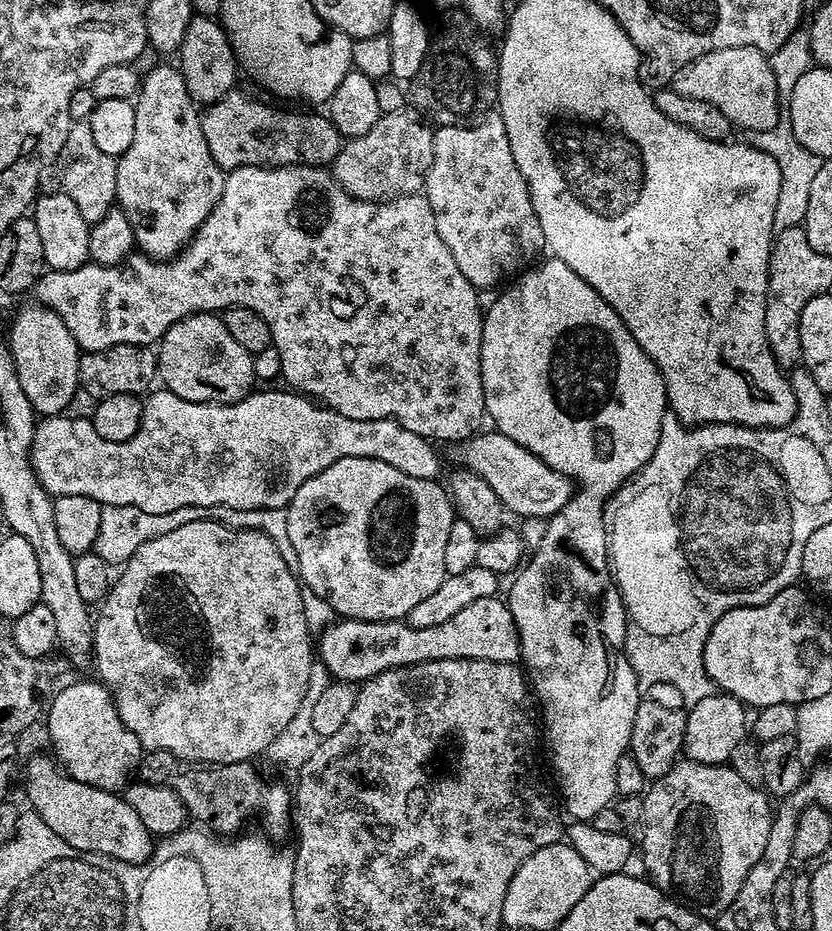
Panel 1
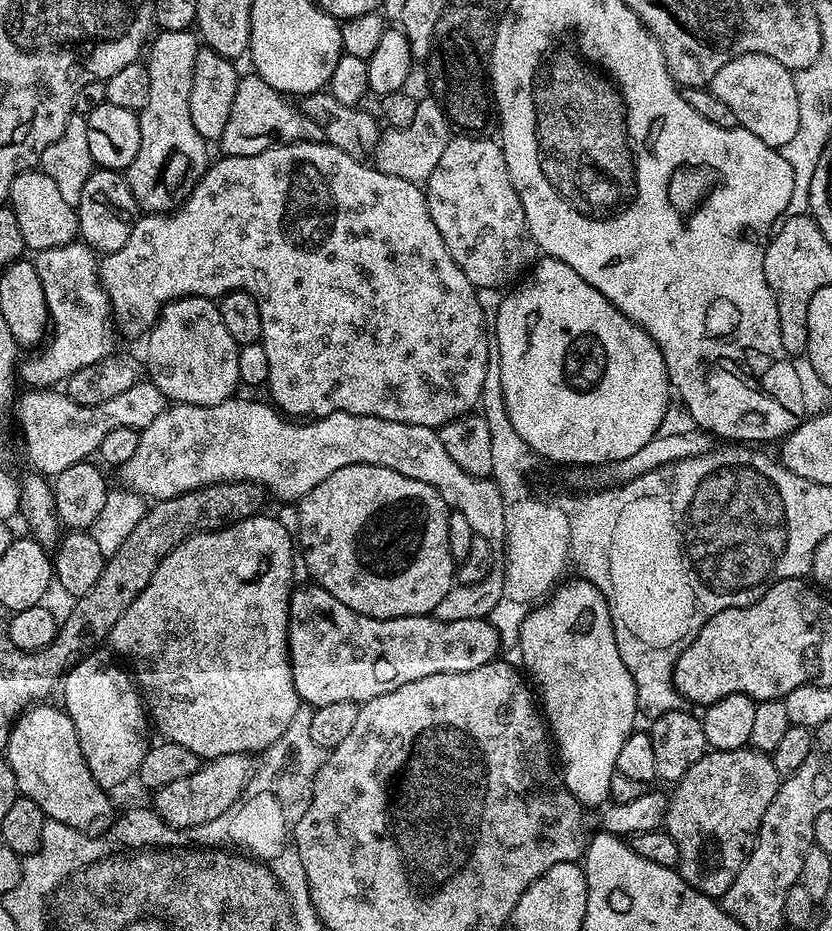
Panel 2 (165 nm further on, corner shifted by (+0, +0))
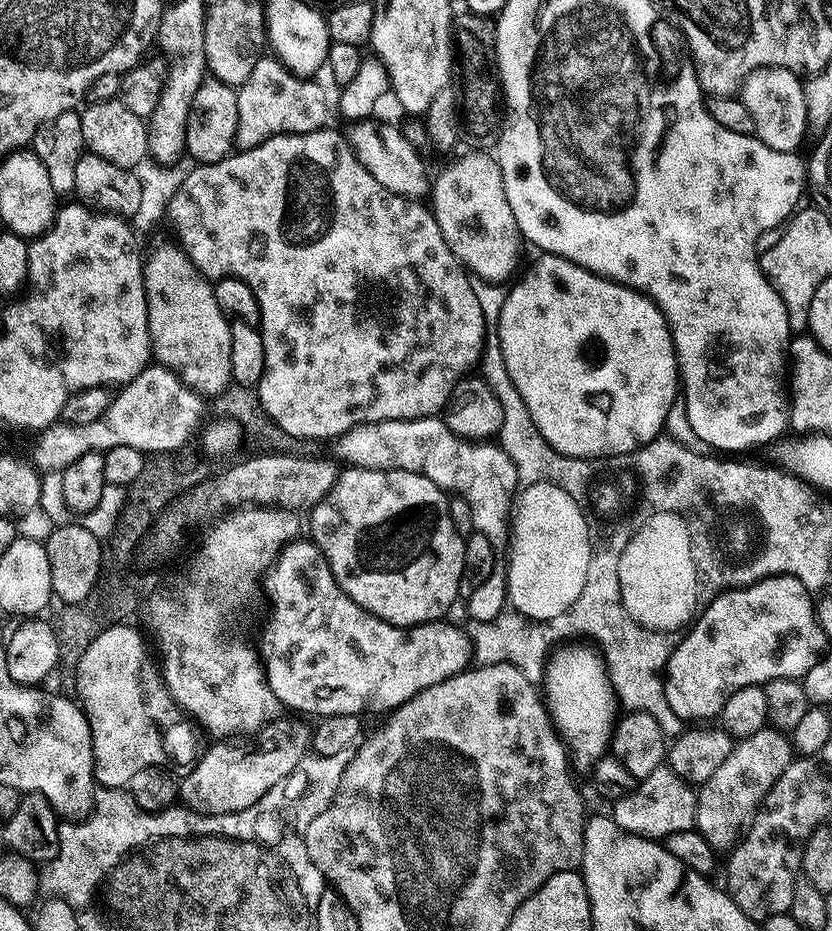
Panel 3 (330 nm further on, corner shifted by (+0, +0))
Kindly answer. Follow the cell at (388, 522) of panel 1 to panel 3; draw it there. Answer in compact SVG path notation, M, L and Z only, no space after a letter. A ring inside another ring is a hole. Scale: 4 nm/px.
M345 467L340 476L334 482L334 486L324 498L310 510L312 516L312 543L320 547L320 553L326 558L338 586L358 606L362 606L370 614L382 618L387 624L393 624L399 628L413 628L416 624L431 624L433 620L444 620L447 612L451 610L452 603L460 596L460 579L462 578L462 558L464 557L465 537L454 526L448 509L449 497L443 487L432 476L424 476L420 472L407 472L391 468L390 470L378 470L377 468Z

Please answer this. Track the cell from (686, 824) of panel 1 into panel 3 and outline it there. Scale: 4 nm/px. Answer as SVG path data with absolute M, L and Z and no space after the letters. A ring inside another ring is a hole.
M766 726L758 730L758 734L739 741L726 762L722 762L722 766L718 766L714 774L710 774L705 784L699 785L696 798L696 831L704 835L712 848L731 849L752 823L752 817L774 786L774 782L778 782L778 778L784 773L786 766L792 764L793 759L792 741L778 728Z

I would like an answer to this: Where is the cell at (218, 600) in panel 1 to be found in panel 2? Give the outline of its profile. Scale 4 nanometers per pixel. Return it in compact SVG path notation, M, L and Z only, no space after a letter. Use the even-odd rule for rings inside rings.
M264 515L251 516L237 524L229 524L227 528L217 528L215 532L202 531L194 536L187 536L178 547L166 554L166 558L162 558L146 590L142 590L142 594L138 594L138 598L130 602L126 614L122 614L118 622L114 622L107 638L107 643L112 644L111 651L117 657L120 655L119 659L130 669L155 731L157 728L167 743L186 746L186 750L194 750L194 754L205 761L226 754L263 753L265 748L269 748L274 742L278 742L278 738L282 738L282 734L286 734L286 726L290 726L290 722L294 722L294 718L302 712L300 695L294 690L292 664L288 661L288 599L292 597L294 587L294 536L286 530L286 526L282 526L282 522L275 515Z

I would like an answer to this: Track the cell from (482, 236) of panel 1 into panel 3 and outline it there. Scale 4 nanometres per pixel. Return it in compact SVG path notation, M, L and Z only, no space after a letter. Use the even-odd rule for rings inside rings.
M468 152L454 161L452 165L435 173L430 184L430 211L438 222L438 230L442 230L442 238L446 238L446 246L458 257L460 263L475 279L493 282L504 282L516 268L520 260L520 244L522 237L518 230L518 222L514 222L514 210L510 210L510 202L506 202L506 190L502 182L500 166L495 155L484 152Z

